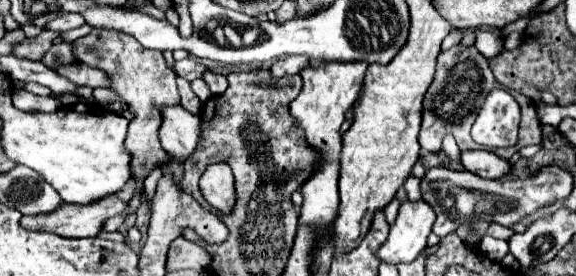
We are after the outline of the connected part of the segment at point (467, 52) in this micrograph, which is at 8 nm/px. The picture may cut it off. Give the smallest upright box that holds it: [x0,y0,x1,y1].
[419,45,501,153]

